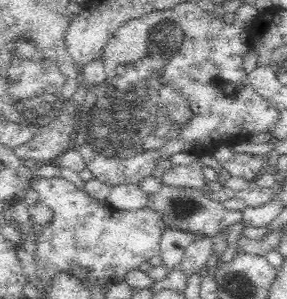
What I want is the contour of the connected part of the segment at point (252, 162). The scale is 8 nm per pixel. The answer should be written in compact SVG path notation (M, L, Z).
M218 146L212 154L223 166L226 176L236 176L254 182L265 171L265 157L249 153L236 153L231 146Z

